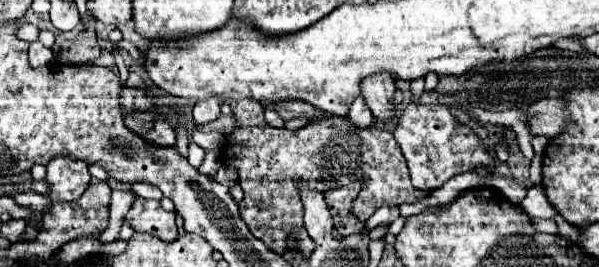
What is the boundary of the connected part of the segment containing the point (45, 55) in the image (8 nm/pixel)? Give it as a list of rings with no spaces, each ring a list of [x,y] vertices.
[[[31,44],[29,46],[29,64],[31,66],[45,66],[53,60],[53,52],[45,48],[43,44]]]

